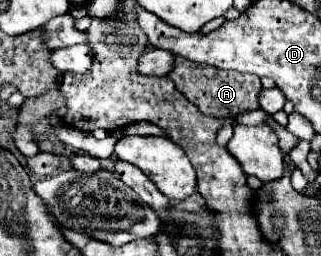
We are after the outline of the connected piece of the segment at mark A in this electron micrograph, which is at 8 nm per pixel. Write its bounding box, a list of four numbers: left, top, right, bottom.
[166,55,262,119]

